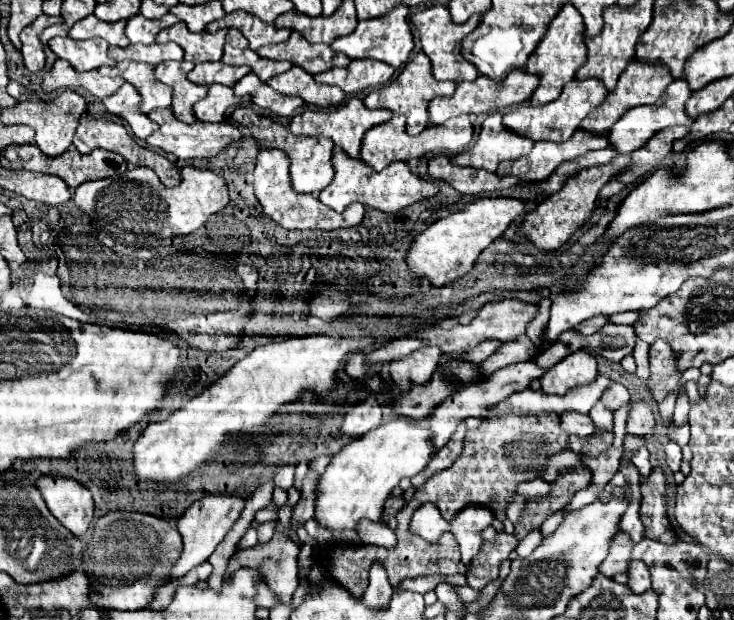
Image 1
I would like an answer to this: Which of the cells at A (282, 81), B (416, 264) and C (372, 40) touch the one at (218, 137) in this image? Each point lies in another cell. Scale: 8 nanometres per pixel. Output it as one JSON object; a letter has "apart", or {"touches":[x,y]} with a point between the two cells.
{"A":"apart","B":"apart","C":"apart"}

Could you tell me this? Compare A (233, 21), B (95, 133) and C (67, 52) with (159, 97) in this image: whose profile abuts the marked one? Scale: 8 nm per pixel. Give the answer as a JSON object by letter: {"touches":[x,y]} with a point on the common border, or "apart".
{"A":"apart","B":"apart","C":{"touches":[106,64]}}

